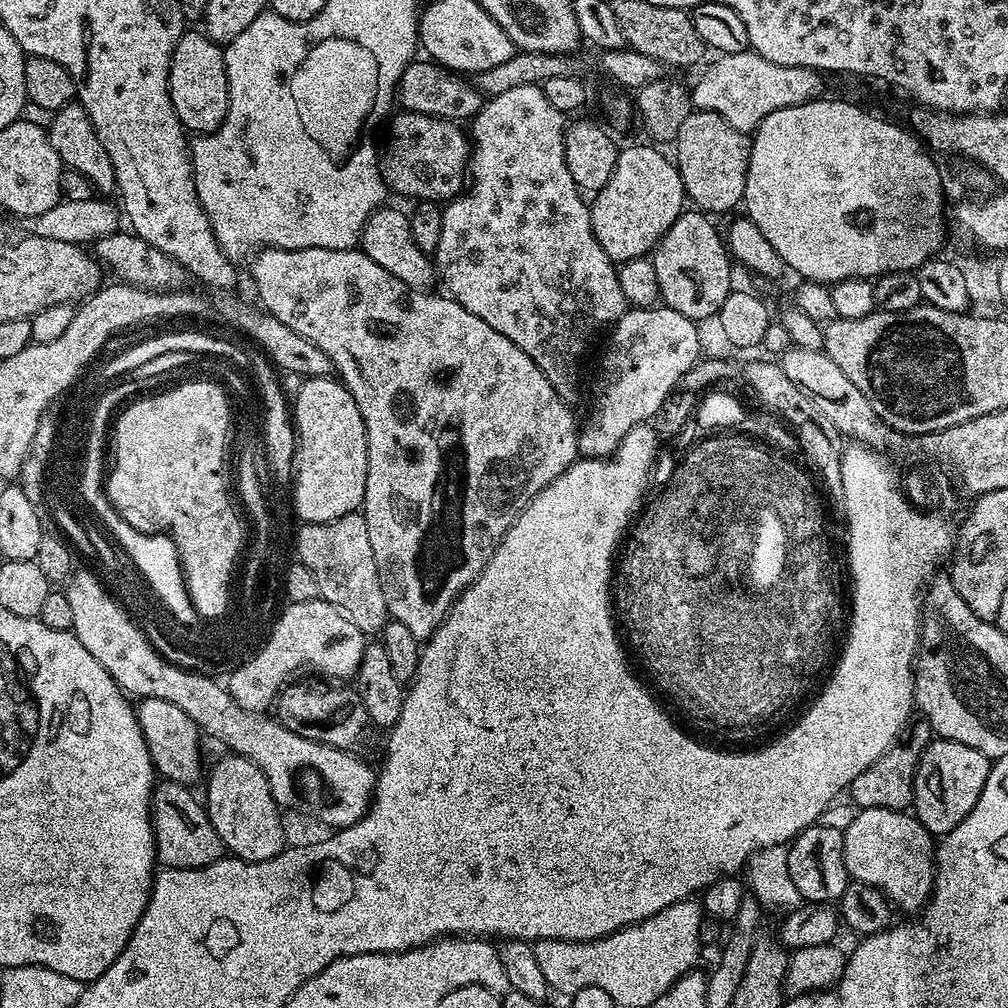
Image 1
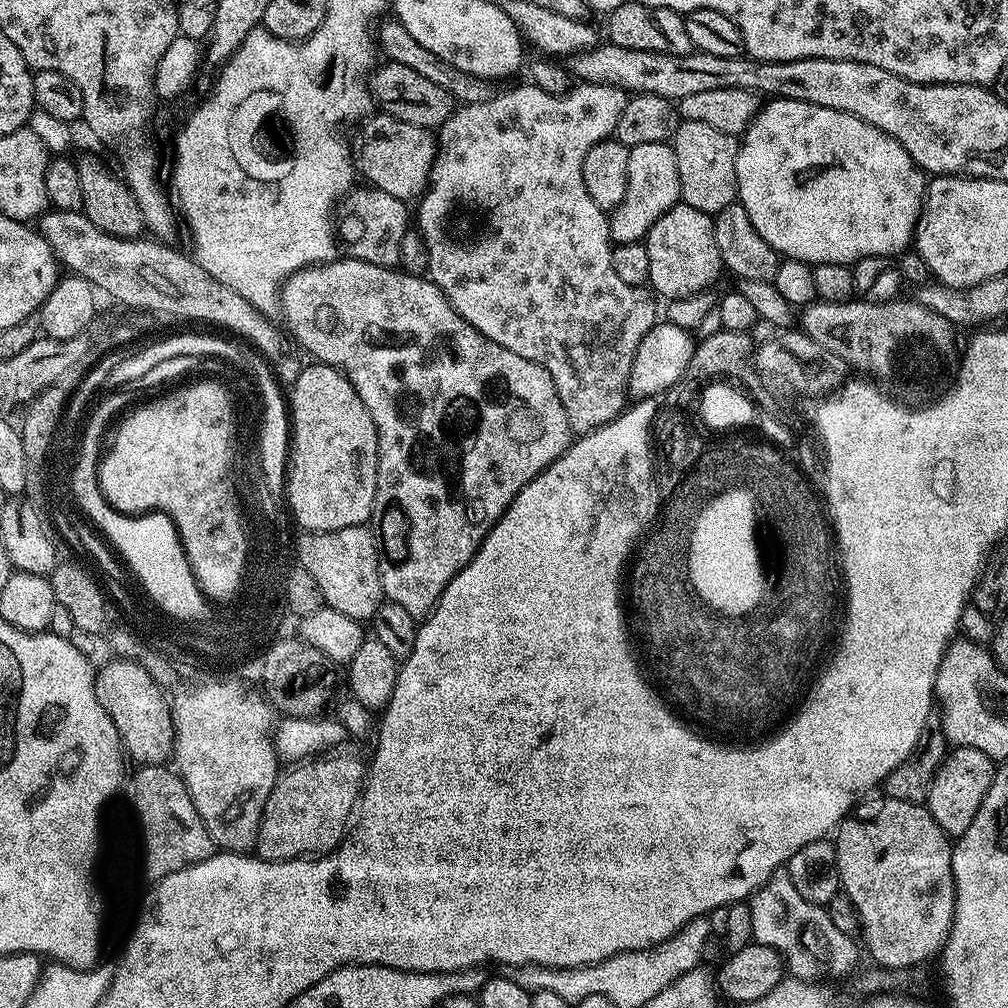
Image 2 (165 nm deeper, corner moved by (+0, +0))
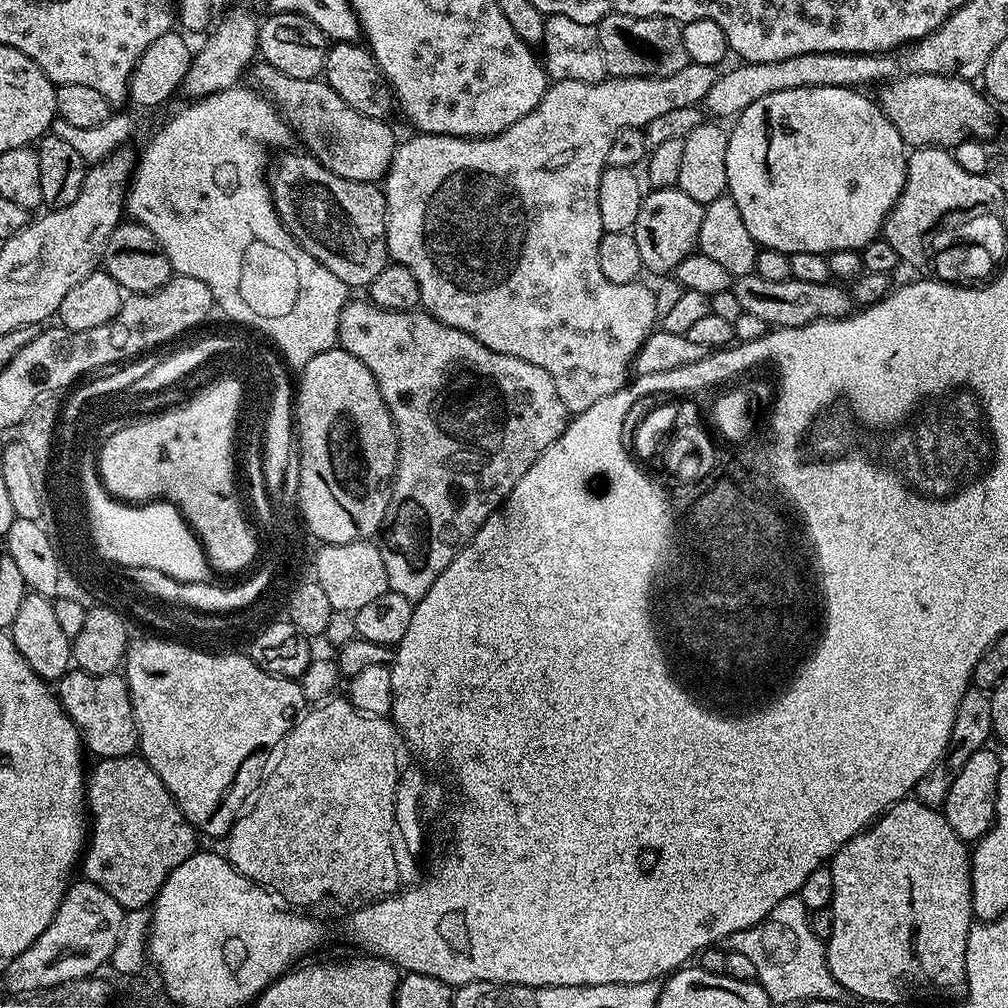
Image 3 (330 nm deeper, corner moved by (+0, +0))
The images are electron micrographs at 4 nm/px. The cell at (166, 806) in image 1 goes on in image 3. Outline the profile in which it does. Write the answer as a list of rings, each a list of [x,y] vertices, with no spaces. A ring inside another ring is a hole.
[[[143,756],[97,759],[95,763],[86,776],[90,843],[82,853],[83,879],[106,890],[125,910],[148,908],[166,878],[198,850],[198,833]]]

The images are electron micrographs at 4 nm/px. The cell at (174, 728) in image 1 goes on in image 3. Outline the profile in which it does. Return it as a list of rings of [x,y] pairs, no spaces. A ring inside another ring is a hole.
[[[70,670],[60,680],[55,681],[54,691],[65,714],[80,731],[83,747],[91,755],[93,752],[93,757],[109,760],[131,756],[137,751],[140,739],[132,713],[128,682],[123,675],[111,672],[105,676],[95,676]]]

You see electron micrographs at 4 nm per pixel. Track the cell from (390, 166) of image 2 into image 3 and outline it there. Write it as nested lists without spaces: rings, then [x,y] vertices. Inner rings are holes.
[[[263,62],[251,65],[251,76],[251,87],[267,93],[276,105],[276,111],[287,120],[294,136],[308,147],[305,149],[318,163],[354,182],[371,184],[383,181],[398,143],[397,137],[392,137],[391,126],[384,124],[388,122],[346,106],[346,102],[342,102],[342,98],[334,94],[332,87],[323,79],[290,78]]]

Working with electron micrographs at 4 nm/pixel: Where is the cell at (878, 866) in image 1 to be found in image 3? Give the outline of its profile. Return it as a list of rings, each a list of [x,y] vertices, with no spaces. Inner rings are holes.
[[[914,798],[899,800],[892,805],[883,816],[871,826],[860,832],[850,842],[846,842],[830,861],[832,877],[834,878],[834,894],[832,895],[831,910],[834,926],[826,938],[828,966],[830,973],[837,979],[849,997],[857,996],[860,1000],[869,1000],[872,1004],[901,1004],[907,1005],[912,995],[920,992],[967,992],[966,978],[966,938],[970,934],[974,917],[972,914],[972,857],[969,845],[946,822],[943,811],[926,806]]]

